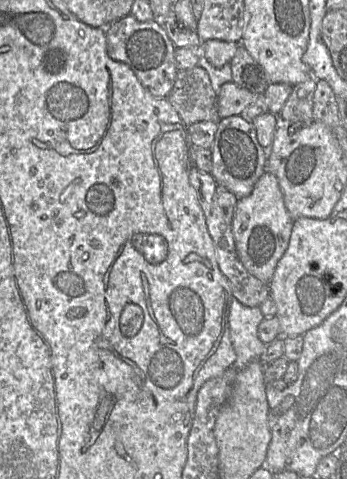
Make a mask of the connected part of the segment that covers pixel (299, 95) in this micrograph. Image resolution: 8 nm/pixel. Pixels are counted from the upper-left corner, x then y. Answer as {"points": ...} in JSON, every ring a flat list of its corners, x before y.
{"points":[[311,77,305,82,292,87,292,92,284,104,279,118,287,122,308,126,314,121,313,96,317,80]]}

